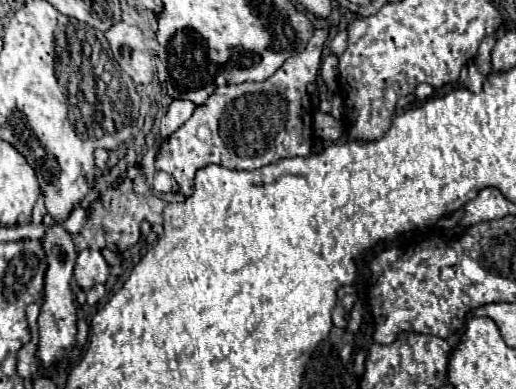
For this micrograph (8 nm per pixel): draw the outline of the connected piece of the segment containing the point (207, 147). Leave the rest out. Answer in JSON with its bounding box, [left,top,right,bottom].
[155,28,327,194]

